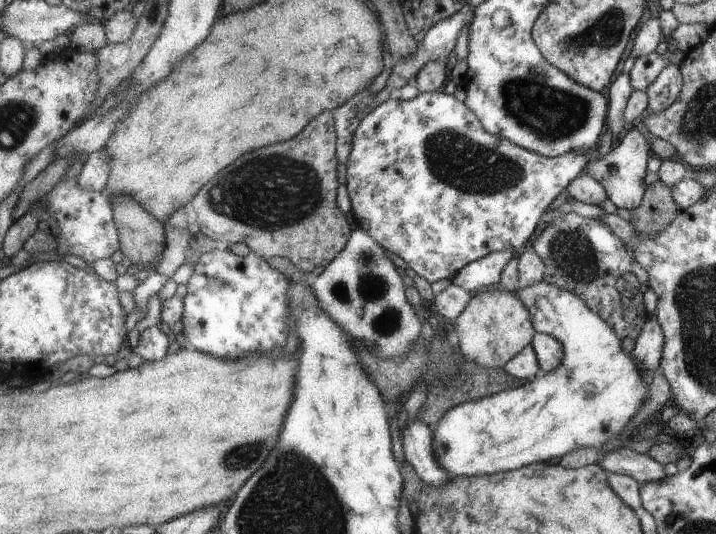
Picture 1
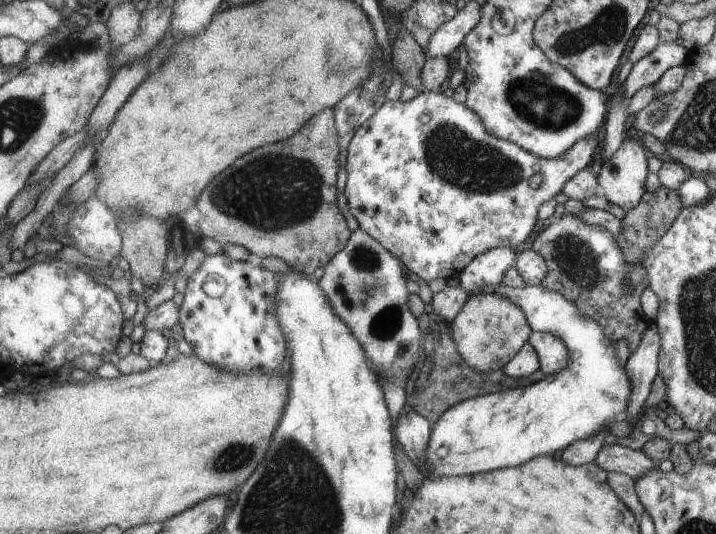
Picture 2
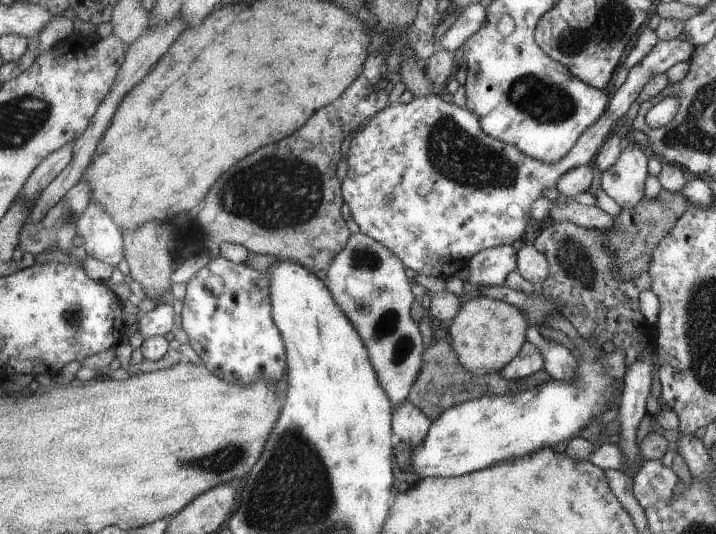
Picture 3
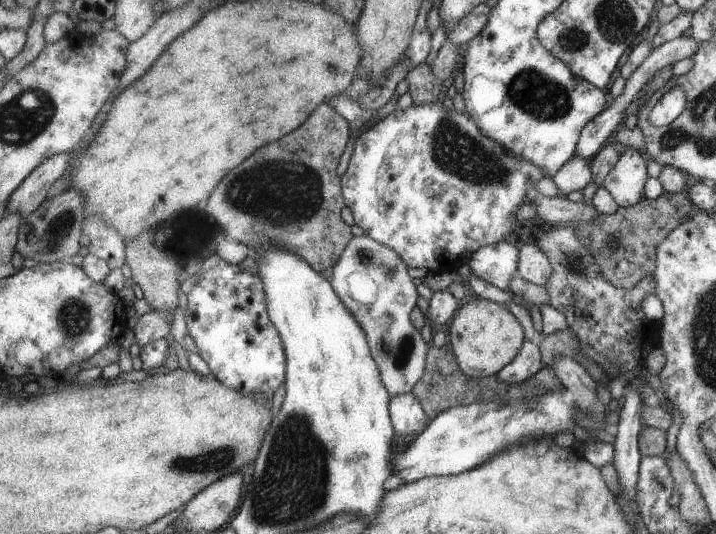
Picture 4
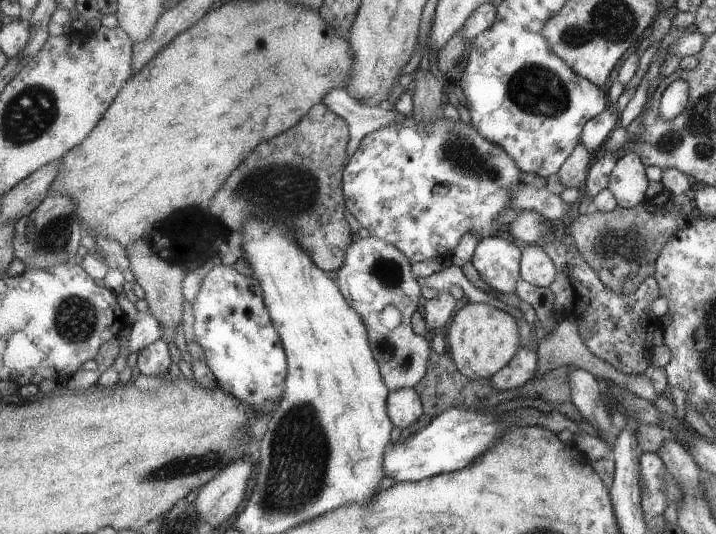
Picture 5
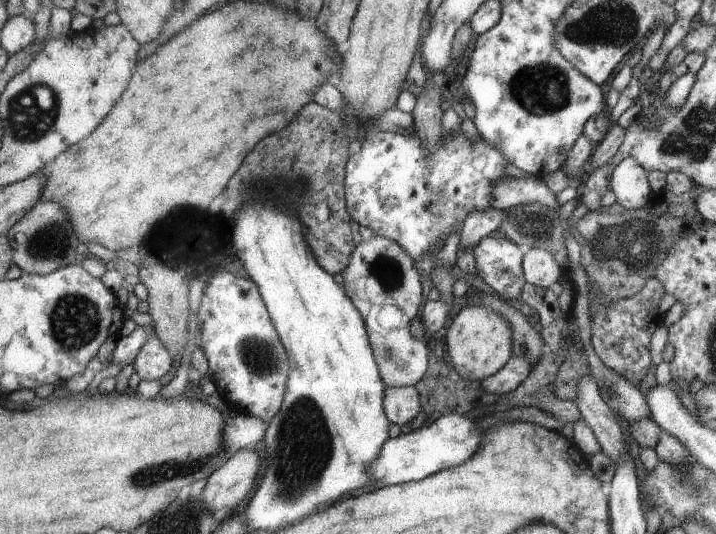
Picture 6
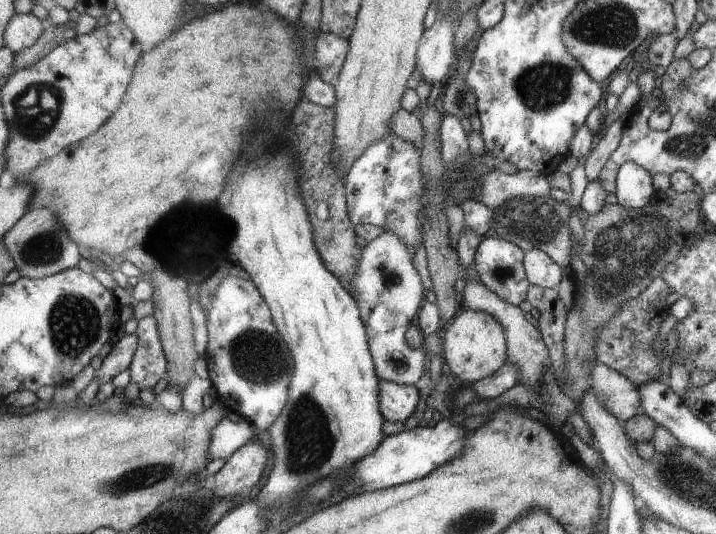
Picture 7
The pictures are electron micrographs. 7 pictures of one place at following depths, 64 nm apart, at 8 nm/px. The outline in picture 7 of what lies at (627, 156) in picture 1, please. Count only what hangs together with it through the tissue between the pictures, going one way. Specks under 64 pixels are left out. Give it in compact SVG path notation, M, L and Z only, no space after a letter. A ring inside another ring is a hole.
M631 161L623 162L615 178L616 203L629 210L646 206L651 199L654 189L650 175L641 166Z

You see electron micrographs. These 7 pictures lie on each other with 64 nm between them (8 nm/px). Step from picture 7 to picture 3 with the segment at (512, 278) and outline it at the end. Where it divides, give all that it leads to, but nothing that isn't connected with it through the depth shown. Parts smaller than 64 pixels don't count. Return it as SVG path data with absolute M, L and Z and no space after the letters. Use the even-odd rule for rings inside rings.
M497 245L475 253L468 264L461 273L465 289L501 286L517 264L517 252L511 245Z

